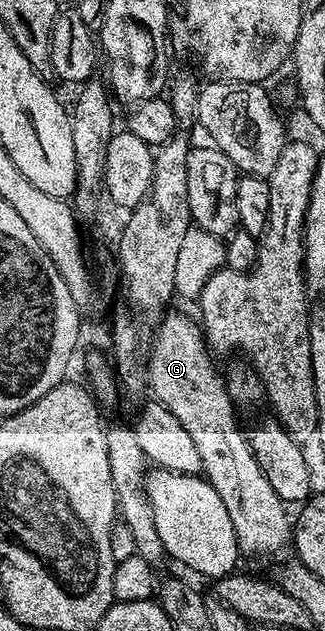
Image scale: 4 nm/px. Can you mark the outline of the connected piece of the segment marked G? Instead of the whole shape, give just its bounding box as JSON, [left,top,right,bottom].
[146,312,292,558]

